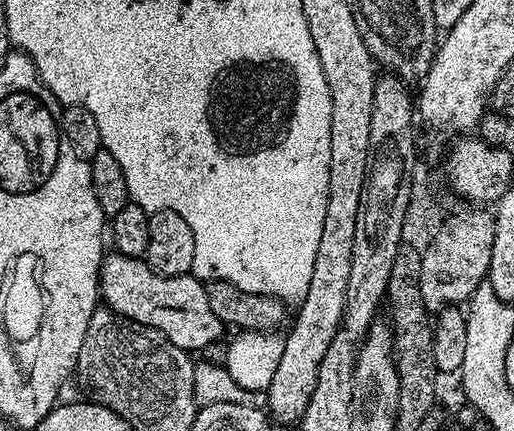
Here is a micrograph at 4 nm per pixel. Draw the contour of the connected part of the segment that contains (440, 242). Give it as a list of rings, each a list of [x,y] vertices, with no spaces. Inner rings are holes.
[[[472,208],[448,217],[422,253],[420,268],[421,299],[427,311],[437,312],[467,301],[488,275],[491,266],[492,244],[495,242],[493,215],[482,208]]]

